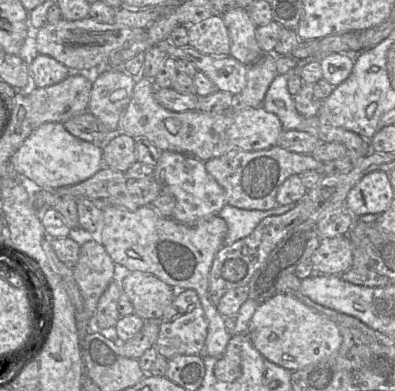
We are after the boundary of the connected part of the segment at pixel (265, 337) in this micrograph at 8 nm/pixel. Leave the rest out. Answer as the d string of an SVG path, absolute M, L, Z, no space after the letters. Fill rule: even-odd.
M276 293L258 305L249 323L248 337L263 357L289 371L328 359L342 344L342 336L333 321L285 293Z

